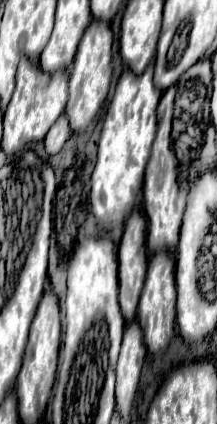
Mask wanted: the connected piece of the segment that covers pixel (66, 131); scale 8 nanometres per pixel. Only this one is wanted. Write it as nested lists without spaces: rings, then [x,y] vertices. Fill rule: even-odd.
[[[60,115],[56,119],[56,123],[50,127],[50,131],[46,133],[44,137],[44,145],[46,145],[46,153],[48,155],[56,155],[62,145],[66,143],[66,139],[70,137],[72,129],[70,129],[70,123],[68,123],[68,117],[66,115]]]

